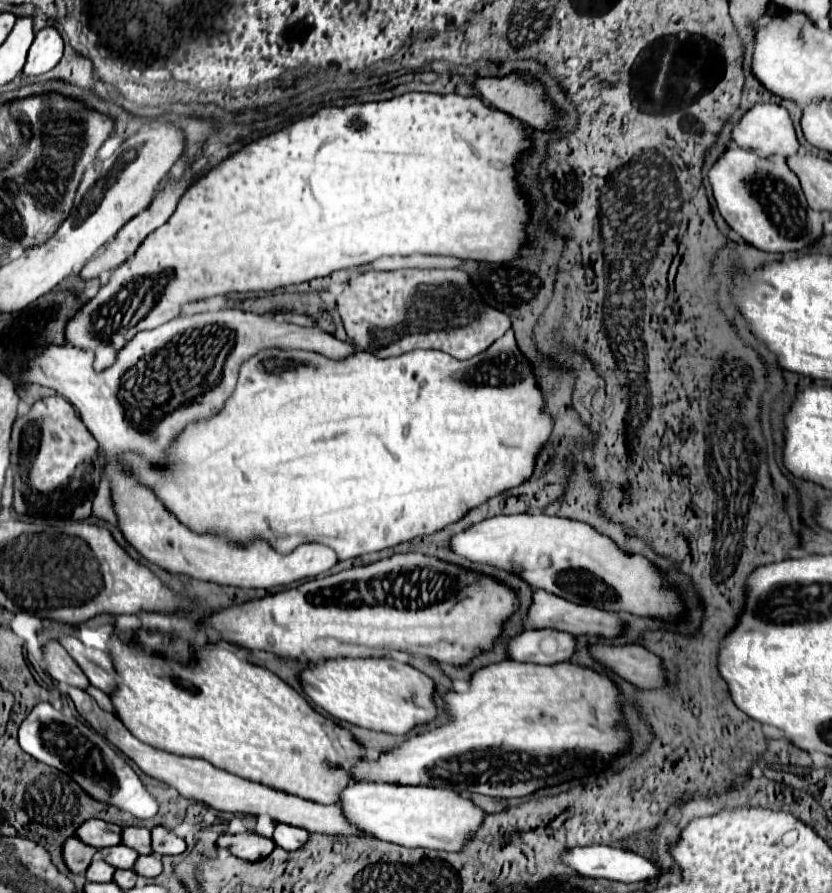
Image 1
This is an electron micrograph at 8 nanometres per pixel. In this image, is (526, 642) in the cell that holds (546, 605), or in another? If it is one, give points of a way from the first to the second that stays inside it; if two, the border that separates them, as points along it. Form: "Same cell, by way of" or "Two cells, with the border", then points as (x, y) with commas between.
Two cells, with the border (526, 629), (552, 629), (575, 635)

